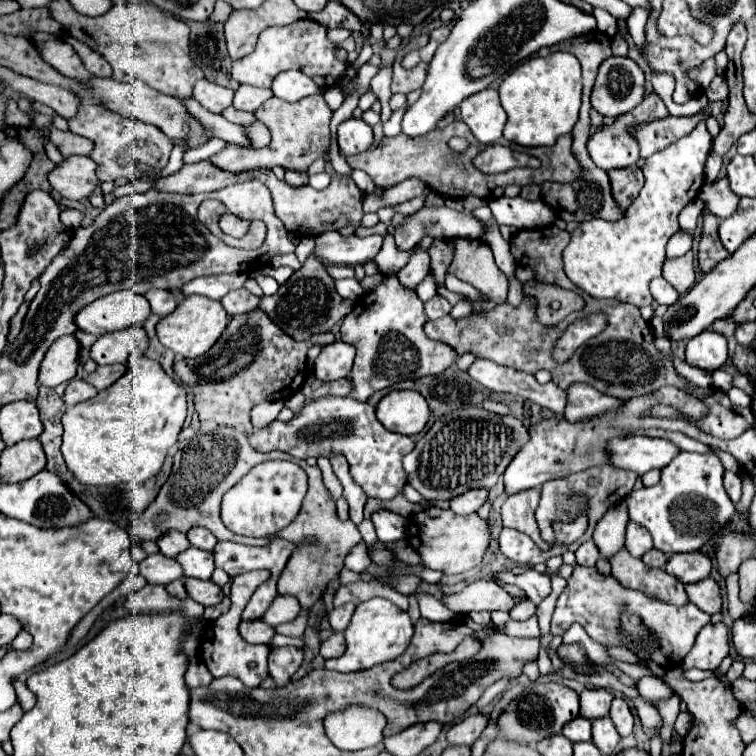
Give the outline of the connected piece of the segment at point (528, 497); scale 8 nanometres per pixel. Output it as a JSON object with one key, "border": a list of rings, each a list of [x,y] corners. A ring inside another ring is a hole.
{"border":[[[528,488],[524,492],[508,496],[506,502],[502,504],[502,510],[500,510],[502,522],[506,528],[516,528],[520,532],[524,526],[524,534],[528,534],[536,544],[548,544],[540,538],[540,528],[538,528],[536,518],[534,518],[536,502],[538,502],[538,490],[536,488]]]}

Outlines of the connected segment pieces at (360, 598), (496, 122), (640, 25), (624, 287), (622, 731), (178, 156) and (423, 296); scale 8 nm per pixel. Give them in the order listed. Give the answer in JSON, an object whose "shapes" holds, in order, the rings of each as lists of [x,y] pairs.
{"shapes":[[[[378,580],[374,582],[354,582],[354,584],[348,584],[348,586],[340,586],[336,596],[334,596],[334,606],[344,606],[346,602],[366,602],[370,598],[386,598],[386,600],[392,600],[398,608],[402,610],[408,610],[408,596],[396,592],[394,588],[390,588],[388,584],[382,584]]],[[[486,88],[478,94],[468,96],[460,106],[460,114],[478,142],[494,144],[502,138],[506,112],[494,88]]],[[[632,8],[632,14],[628,18],[628,26],[630,26],[630,36],[634,40],[634,44],[638,48],[644,46],[644,26],[646,26],[646,20],[648,20],[648,8]]],[[[706,126],[680,138],[676,144],[652,154],[644,160],[646,184],[640,196],[626,210],[626,218],[618,222],[590,220],[582,222],[564,248],[564,270],[568,278],[594,298],[620,298],[634,306],[650,306],[652,294],[648,284],[662,274],[664,248],[672,234],[680,230],[680,210],[698,196],[706,176],[704,162],[712,150],[712,136]]],[[[614,698],[612,700],[612,708],[610,708],[610,718],[618,730],[620,736],[630,736],[632,734],[632,726],[634,726],[634,718],[630,712],[630,706],[624,698]]],[[[178,142],[176,146],[174,146],[174,150],[172,150],[172,156],[170,156],[170,162],[168,162],[168,166],[153,175],[145,176],[143,179],[150,180],[155,178],[162,178],[168,176],[168,174],[172,174],[172,172],[178,172],[180,168],[182,168],[182,156],[184,156],[184,150],[186,150],[186,144],[184,142]]],[[[430,270],[428,276],[416,286],[416,294],[418,294],[418,298],[420,298],[422,302],[428,302],[430,298],[436,296],[436,280],[434,280],[432,270]]]]}

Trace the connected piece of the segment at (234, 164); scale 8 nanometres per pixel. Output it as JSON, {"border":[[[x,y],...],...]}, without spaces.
{"border":[[[312,94],[308,98],[302,98],[298,102],[284,102],[276,96],[272,96],[268,102],[264,102],[256,110],[256,118],[268,126],[270,130],[270,144],[266,148],[244,148],[238,144],[226,144],[224,150],[210,156],[208,160],[226,172],[246,172],[254,168],[274,168],[282,166],[284,170],[294,172],[306,172],[314,160],[320,156],[330,160],[330,121],[333,112],[324,102],[324,96]]]}

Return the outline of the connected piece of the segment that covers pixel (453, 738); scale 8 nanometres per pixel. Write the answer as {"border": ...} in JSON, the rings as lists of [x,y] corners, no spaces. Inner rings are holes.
{"border":[[[474,714],[464,718],[458,724],[452,724],[450,730],[446,732],[446,740],[452,746],[472,746],[476,742],[476,738],[480,736],[480,732],[484,730],[488,722],[488,716],[484,714]]]}

